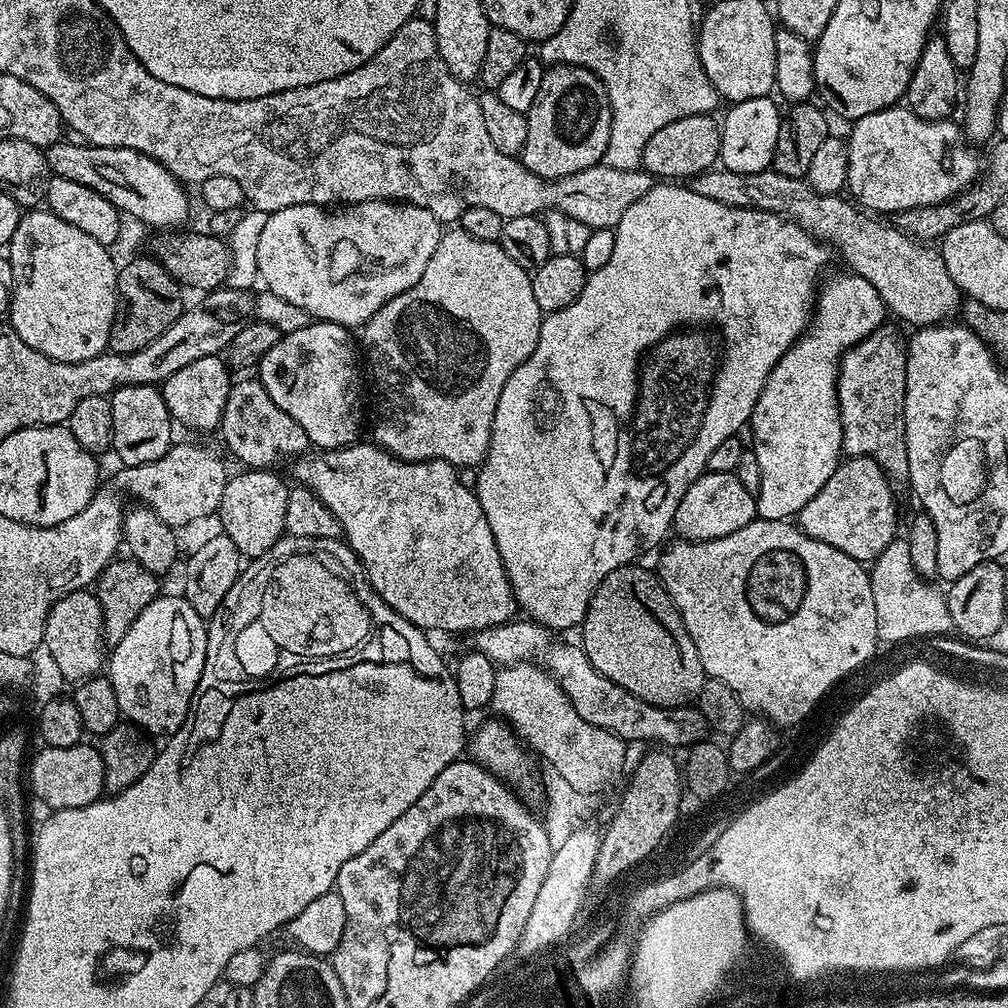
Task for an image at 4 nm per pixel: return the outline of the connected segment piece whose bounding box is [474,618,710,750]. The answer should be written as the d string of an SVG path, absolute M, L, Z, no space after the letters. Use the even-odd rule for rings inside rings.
M516 618L507 624L499 624L496 628L484 628L475 633L475 651L486 654L497 666L510 664L523 664L529 658L534 658L535 663L550 673L562 686L566 698L594 726L607 732L613 732L625 742L631 740L649 740L649 745L663 746L668 750L676 748L687 749L689 746L705 739L704 731L709 731L709 725L704 720L696 706L682 708L663 708L654 706L650 702L642 702L634 694L622 690L610 678L598 674L594 666L586 658L583 647L579 643L563 644L560 640L552 640L553 633L541 624L535 624L527 618Z

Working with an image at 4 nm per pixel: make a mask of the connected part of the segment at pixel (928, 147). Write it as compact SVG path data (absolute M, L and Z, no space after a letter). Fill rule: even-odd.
M907 106L883 108L874 114L866 114L851 125L848 142L848 183L851 199L861 209L872 214L889 212L895 214L915 208L935 208L960 195L965 188L976 183L981 171L982 160L976 157L977 149L966 143L966 137L955 119L923 120Z

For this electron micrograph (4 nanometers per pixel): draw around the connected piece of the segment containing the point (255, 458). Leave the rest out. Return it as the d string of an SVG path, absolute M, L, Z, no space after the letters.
M259 378L252 380L237 379L226 398L226 410L222 410L218 436L224 439L226 447L232 451L236 460L241 460L248 470L272 470L285 460L304 455L310 445L306 430L286 410L274 403L274 398L266 394L266 386L262 386Z

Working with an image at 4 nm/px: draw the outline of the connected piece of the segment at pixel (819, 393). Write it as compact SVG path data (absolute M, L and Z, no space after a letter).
M847 274L848 276L836 276L833 280L823 281L822 287L816 293L814 301L814 311L812 319L808 325L808 329L804 331L804 335L799 336L790 346L790 350L786 350L786 354L782 354L782 358L774 366L774 370L770 370L770 374L766 378L766 386L762 386L762 394L758 398L758 402L752 411L750 421L750 429L752 428L752 444L750 440L750 450L758 458L758 467L762 470L762 486L760 492L756 496L756 515L761 520L788 520L789 518L799 517L802 506L806 506L806 502L810 502L810 498L814 498L814 494L818 494L818 490L822 490L822 486L826 486L826 482L830 482L830 474L834 474L834 470L839 466L844 452L844 443L842 442L842 422L840 421L840 407L838 406L838 374L840 373L840 359L858 342L862 342L862 338L866 338L874 330L885 327L886 309L882 302L882 294L878 294L878 290L874 290L874 286L870 286L870 282L866 282L866 278L855 274Z

